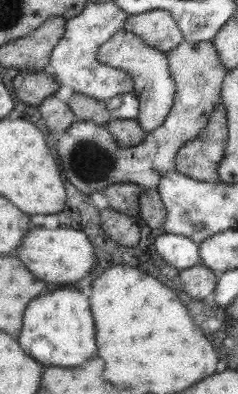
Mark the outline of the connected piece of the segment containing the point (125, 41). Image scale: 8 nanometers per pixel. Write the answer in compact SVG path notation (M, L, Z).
M124 29L114 33L104 44L101 44L96 51L96 60L99 64L110 66L128 74L132 80L132 94L138 100L138 114L136 122L144 133L149 133L152 129L162 124L166 115L170 112L170 107L174 102L174 80L168 70L166 56L159 50L154 50L151 46L135 34L126 32Z

